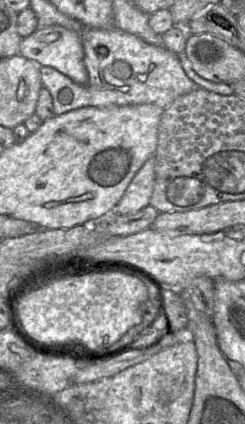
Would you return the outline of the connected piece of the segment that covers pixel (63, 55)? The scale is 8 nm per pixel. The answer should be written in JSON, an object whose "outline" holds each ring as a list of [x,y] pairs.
{"outline":[[[59,25],[37,29],[22,38],[19,55],[38,66],[52,67],[75,83],[85,85],[88,82],[82,40],[73,30]]]}

